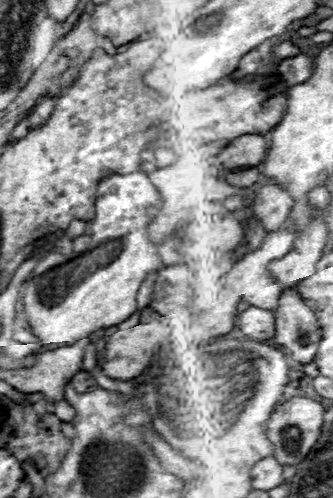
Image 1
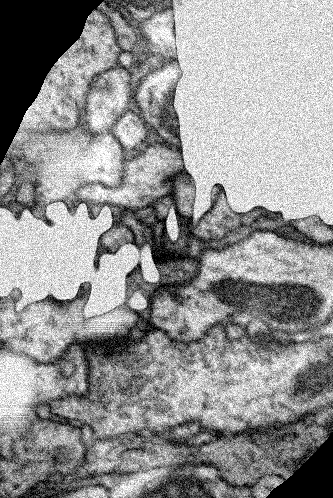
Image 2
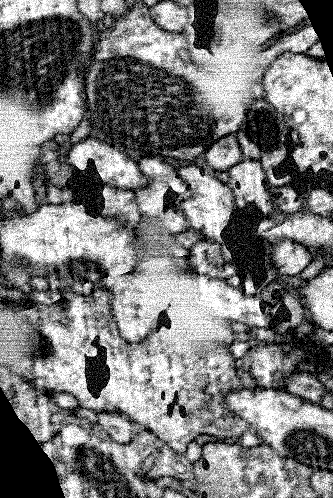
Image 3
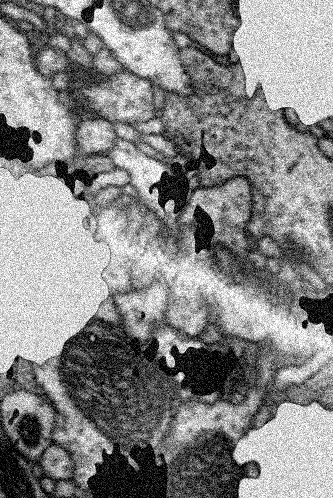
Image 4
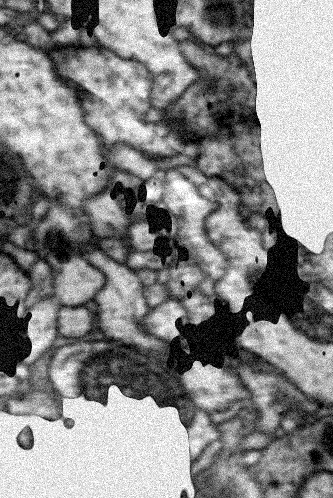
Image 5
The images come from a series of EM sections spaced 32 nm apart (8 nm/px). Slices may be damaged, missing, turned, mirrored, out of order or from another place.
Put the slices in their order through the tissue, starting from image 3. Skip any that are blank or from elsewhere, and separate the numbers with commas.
3, 4, 1, 2, 5

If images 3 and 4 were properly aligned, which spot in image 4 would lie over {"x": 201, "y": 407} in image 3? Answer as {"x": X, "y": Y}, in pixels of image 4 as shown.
{"x": 210, "y": 89}

